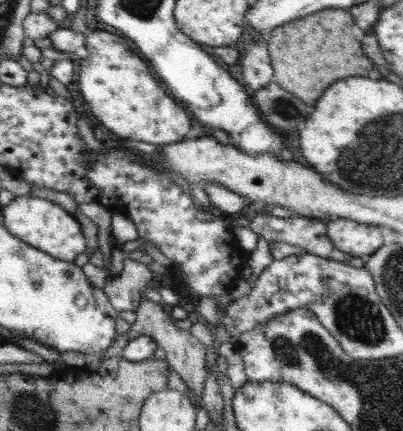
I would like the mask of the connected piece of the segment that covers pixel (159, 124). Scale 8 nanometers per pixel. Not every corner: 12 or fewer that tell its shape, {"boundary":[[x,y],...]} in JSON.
{"boundary":[[110,32],[85,36],[78,86],[120,138],[174,144],[188,114]]}

